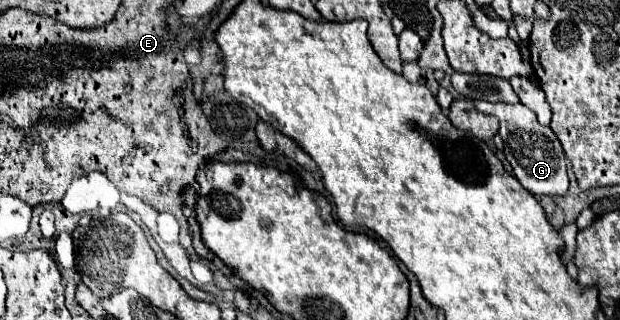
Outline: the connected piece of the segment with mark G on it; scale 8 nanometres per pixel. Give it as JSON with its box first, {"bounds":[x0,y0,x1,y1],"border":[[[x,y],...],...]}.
{"bounds":[475,101,569,195],"border":[[[477,101],[475,107],[481,113],[495,115],[501,123],[499,135],[505,143],[505,157],[513,167],[515,177],[519,183],[535,193],[535,195],[565,195],[569,189],[569,177],[567,177],[567,163],[565,153],[561,149],[561,143],[557,135],[549,129],[539,125],[535,113],[531,113],[525,105],[509,105],[509,103],[489,103],[489,101]]]}

